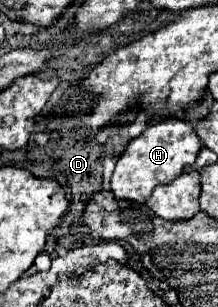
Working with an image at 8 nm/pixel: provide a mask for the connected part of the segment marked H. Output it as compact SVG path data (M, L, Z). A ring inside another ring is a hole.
M177 117L163 119L159 123L147 125L141 137L133 139L125 153L119 157L113 177L111 177L111 191L115 199L133 201L133 203L145 203L155 185L171 183L175 177L183 173L185 165L195 163L201 149L201 141L197 133L193 131L193 123L181 121Z

